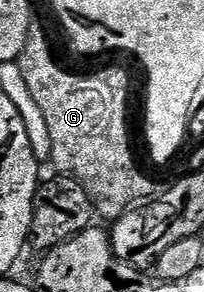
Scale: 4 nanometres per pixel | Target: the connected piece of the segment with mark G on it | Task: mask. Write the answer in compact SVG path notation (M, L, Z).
M31 22L28 29L28 45L24 45L21 57L24 69L24 81L28 81L28 89L32 89L32 97L36 97L36 105L40 105L40 113L44 113L44 121L48 121L48 133L52 133L51 164L59 167L63 176L82 184L94 202L94 210L107 221L119 219L125 211L131 210L143 201L149 201L159 194L158 188L140 168L134 164L134 155L130 152L130 131L126 128L126 102L130 99L130 79L122 71L102 71L99 75L77 75L58 64L50 43L46 40L46 31L38 24Z

